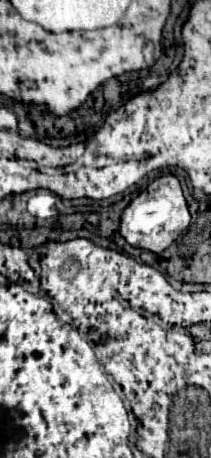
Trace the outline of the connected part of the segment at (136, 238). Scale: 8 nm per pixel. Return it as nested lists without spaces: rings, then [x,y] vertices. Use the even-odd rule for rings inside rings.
[[[163,175],[163,177],[157,177],[147,187],[147,191],[143,191],[137,199],[129,203],[129,207],[121,215],[119,231],[129,245],[147,249],[153,253],[161,253],[189,227],[189,223],[191,223],[191,213],[183,197],[179,179],[175,175]]]

